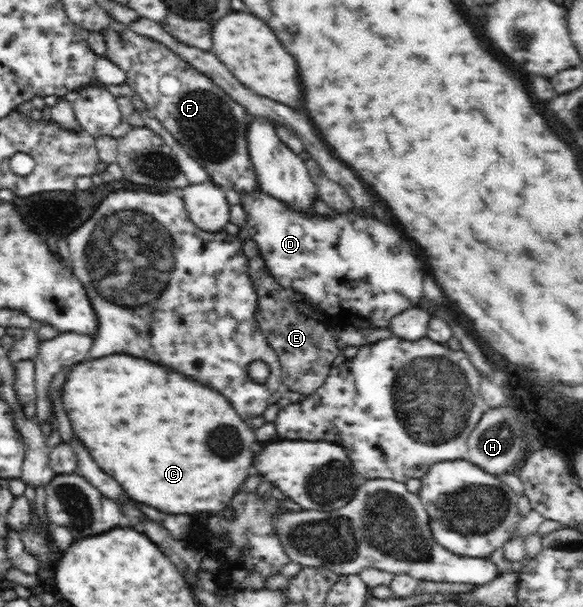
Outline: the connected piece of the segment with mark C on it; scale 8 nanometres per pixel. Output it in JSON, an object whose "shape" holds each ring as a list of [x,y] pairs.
{"shape":[[[113,354],[107,358],[99,358],[99,360],[89,360],[83,364],[75,364],[71,368],[71,372],[67,374],[67,382],[63,386],[63,406],[67,410],[67,416],[71,420],[73,426],[73,434],[79,442],[83,442],[83,446],[89,450],[91,458],[97,462],[97,466],[101,470],[105,470],[109,476],[113,476],[127,494],[131,494],[131,498],[139,498],[137,502],[143,502],[147,506],[153,506],[157,510],[169,512],[169,514],[195,514],[195,512],[219,512],[223,508],[227,508],[227,504],[231,502],[231,498],[237,494],[237,490],[241,488],[241,484],[249,478],[251,474],[251,464],[253,464],[253,456],[255,452],[251,450],[251,446],[257,442],[256,435],[249,428],[246,420],[239,416],[238,412],[233,410],[233,406],[215,390],[195,382],[195,380],[187,380],[185,376],[147,362],[143,358],[135,358],[135,356],[127,356],[127,354]]]}

